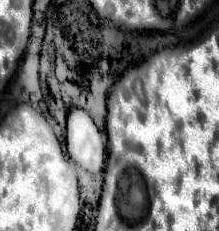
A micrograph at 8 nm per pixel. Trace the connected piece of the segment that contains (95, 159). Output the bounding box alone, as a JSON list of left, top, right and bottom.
[66,107,106,173]

